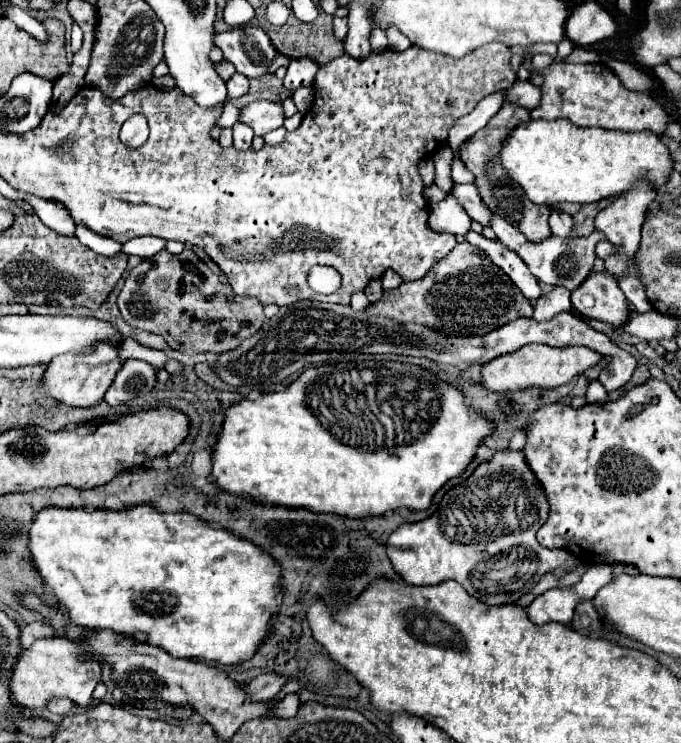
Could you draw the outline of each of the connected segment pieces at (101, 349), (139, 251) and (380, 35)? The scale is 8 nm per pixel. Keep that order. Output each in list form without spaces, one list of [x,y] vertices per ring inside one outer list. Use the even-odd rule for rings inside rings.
[[[99,344],[96,352],[92,354],[62,354],[56,360],[52,360],[44,376],[38,380],[38,386],[48,398],[54,398],[64,406],[92,408],[104,400],[104,394],[110,388],[116,372],[120,370],[120,364],[122,360],[118,360],[118,352],[114,348]]]
[[[134,238],[132,242],[126,242],[122,246],[122,252],[126,254],[136,254],[136,256],[142,256],[142,258],[150,258],[154,254],[158,254],[160,250],[164,250],[166,242],[162,238]]]
[[[374,28],[372,30],[372,36],[370,36],[370,44],[372,44],[372,50],[378,52],[378,50],[384,50],[388,46],[386,42],[386,32],[382,32],[380,28]]]

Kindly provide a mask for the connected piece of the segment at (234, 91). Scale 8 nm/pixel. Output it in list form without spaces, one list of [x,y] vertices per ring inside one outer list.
[[[234,74],[228,82],[228,98],[240,98],[248,92],[248,78],[246,76],[240,76],[240,74]]]

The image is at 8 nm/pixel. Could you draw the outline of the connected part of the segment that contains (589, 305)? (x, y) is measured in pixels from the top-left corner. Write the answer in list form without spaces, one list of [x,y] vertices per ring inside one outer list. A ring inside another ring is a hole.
[[[590,272],[590,275],[571,294],[572,306],[588,318],[598,318],[610,322],[612,326],[622,326],[628,314],[628,300],[618,288],[614,276],[608,272]]]

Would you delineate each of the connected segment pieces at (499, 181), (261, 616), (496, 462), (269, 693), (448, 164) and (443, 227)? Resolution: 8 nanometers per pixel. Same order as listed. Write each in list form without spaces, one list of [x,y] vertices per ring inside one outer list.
[[[504,104],[504,108],[500,108],[500,112],[484,126],[484,130],[476,132],[464,146],[462,146],[462,162],[464,166],[476,176],[476,186],[480,190],[480,196],[484,200],[484,204],[488,208],[492,208],[494,212],[498,212],[500,216],[504,216],[504,220],[508,220],[514,228],[518,228],[530,242],[540,244],[542,240],[552,236],[552,230],[548,226],[548,216],[550,216],[550,208],[548,206],[538,206],[532,204],[522,188],[508,180],[508,176],[504,176],[504,170],[500,168],[500,158],[498,158],[498,150],[500,144],[504,140],[504,136],[508,136],[508,130],[512,130],[516,124],[520,122],[528,122],[530,120],[530,110],[522,108],[518,104]]]
[[[140,504],[124,510],[104,510],[104,508],[42,508],[28,530],[28,548],[32,554],[32,562],[36,564],[36,572],[40,574],[42,582],[52,588],[56,600],[66,608],[66,616],[72,624],[92,628],[92,630],[112,630],[116,634],[126,634],[136,642],[146,642],[170,652],[176,658],[200,658],[208,662],[220,664],[238,664],[254,656],[256,648],[264,640],[266,632],[270,630],[270,618],[278,612],[276,608],[276,588],[280,588],[280,568],[264,556],[254,544],[248,540],[240,540],[238,536],[228,534],[226,530],[204,526],[192,514],[176,512],[176,514],[160,514],[150,504]]]
[[[496,450],[494,456],[482,462],[470,478],[462,484],[450,488],[440,502],[440,508],[428,516],[426,520],[414,524],[400,524],[388,536],[388,558],[396,572],[410,584],[428,586],[438,584],[448,578],[460,582],[472,596],[482,600],[488,606],[494,604],[512,604],[520,596],[524,596],[532,586],[540,582],[540,578],[558,568],[558,566],[576,566],[576,560],[564,548],[544,548],[536,540],[538,528],[548,520],[548,498],[544,494],[542,484],[536,480],[536,474],[526,462],[522,450]]]
[[[266,672],[266,674],[250,680],[246,688],[252,692],[252,696],[254,696],[256,700],[264,700],[264,698],[276,696],[276,694],[286,686],[288,680],[290,680],[290,676],[276,674],[276,672]]]
[[[442,146],[438,152],[434,152],[432,160],[434,160],[434,166],[436,166],[436,186],[442,188],[444,192],[448,192],[448,184],[450,184],[450,168],[452,168],[454,154],[452,154],[450,148]]]
[[[448,194],[446,200],[432,204],[428,224],[436,232],[448,232],[448,234],[466,234],[470,230],[470,216],[466,210],[456,202],[452,194]]]

